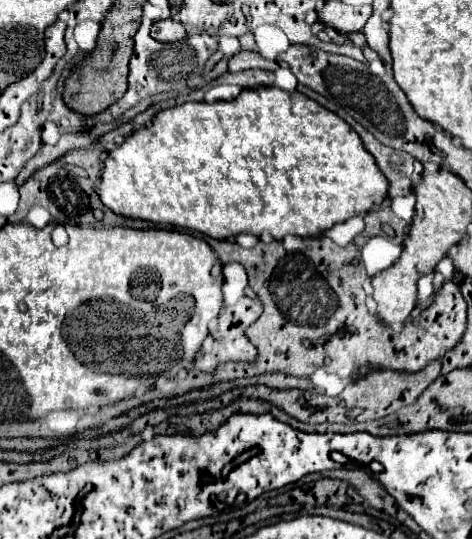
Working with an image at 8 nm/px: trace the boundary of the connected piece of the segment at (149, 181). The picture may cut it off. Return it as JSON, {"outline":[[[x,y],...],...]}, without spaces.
{"outline":[[[258,86],[242,90],[240,96],[232,100],[220,100],[220,102],[186,102],[168,110],[160,110],[150,126],[144,126],[130,134],[120,146],[108,152],[108,158],[104,160],[104,170],[100,174],[100,186],[96,188],[96,194],[100,196],[102,204],[110,208],[114,214],[122,214],[128,218],[148,220],[156,224],[172,224],[178,228],[198,230],[210,238],[226,240],[230,236],[238,236],[242,232],[250,232],[254,236],[260,236],[264,232],[272,234],[272,238],[282,240],[286,234],[294,236],[320,236],[326,230],[330,230],[334,224],[348,220],[354,214],[366,214],[374,204],[380,204],[388,194],[388,180],[376,166],[374,156],[364,148],[360,136],[334,112],[326,110],[318,102],[310,100],[308,96],[300,92],[286,92],[276,86]]]}

